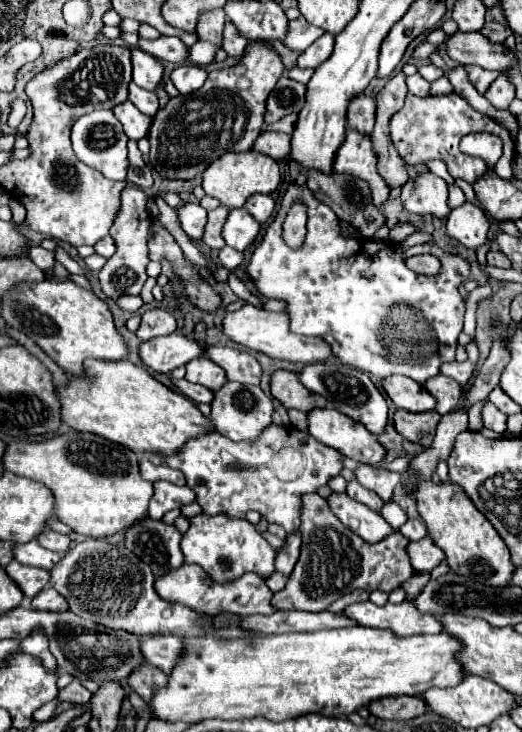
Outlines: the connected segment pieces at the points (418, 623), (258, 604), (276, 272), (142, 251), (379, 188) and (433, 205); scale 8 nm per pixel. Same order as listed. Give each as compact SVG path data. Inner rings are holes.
M361 601L357 605L349 605L345 615L355 619L361 627L377 627L377 629L393 629L397 635L417 635L417 633L443 633L443 623L433 613L421 613L411 601L403 603L387 603L383 607L373 605L371 601Z
M185 563L183 569L175 569L173 573L159 577L155 581L155 591L165 601L181 603L197 613L207 613L207 615L215 615L217 611L229 611L229 613L237 613L237 615L257 615L257 613L269 615L275 611L275 607L271 605L273 593L265 585L263 577L257 577L255 573L253 575L245 573L245 577L241 577L241 581L237 581L233 585L217 585L209 579L209 575L201 567Z
M289 185L263 241L253 251L247 273L255 279L263 297L287 301L287 313L291 315L291 329L295 333L325 337L333 353L345 365L367 371L379 379L405 375L423 385L427 379L439 375L443 363L455 361L457 337L463 329L465 315L465 303L457 287L469 279L469 263L461 255L447 253L429 243L397 253L389 243L361 241L359 237L353 241L341 239L337 215L327 205L321 205L307 187ZM293 203L307 207L307 237L299 249L287 247L281 239L281 225ZM423 253L431 253L441 261L437 275L417 275L405 267L405 257ZM401 309L417 309L417 313L429 321L429 329L433 329L433 337L437 337L437 349L433 349L433 353L421 353L421 357L399 363L401 349L389 347L389 317L401 313Z
M125 187L121 193L121 209L115 217L115 223L111 227L111 237L115 239L117 251L111 259L107 259L105 267L99 271L99 281L103 287L103 293L109 297L121 297L121 295L139 295L147 273L145 267L149 263L149 251L147 241L153 237L153 219L147 211L147 195L139 187Z
M349 129L345 145L341 145L333 167L337 173L347 173L347 175L359 177L365 183L369 183L373 203L379 207L389 197L389 187L377 173L375 161L377 159L375 159L373 147L371 147L371 139Z
M419 173L415 179L409 179L401 187L401 201L409 213L433 215L447 219L449 209L449 189L447 183L433 173Z

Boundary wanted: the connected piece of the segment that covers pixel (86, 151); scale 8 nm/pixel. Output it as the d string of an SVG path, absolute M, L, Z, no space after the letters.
M91 111L83 117L79 117L73 125L73 133L71 133L71 141L73 141L73 149L75 155L89 167L101 171L107 179L115 179L121 181L127 175L127 135L123 133L121 123L115 119L115 115L111 111Z

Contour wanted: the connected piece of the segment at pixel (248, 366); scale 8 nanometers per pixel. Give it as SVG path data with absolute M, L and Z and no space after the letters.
M209 345L207 351L205 351L205 355L211 361L215 361L219 367L225 369L227 381L259 385L261 365L247 351L239 351L239 349L231 349L231 347L213 347L213 345Z

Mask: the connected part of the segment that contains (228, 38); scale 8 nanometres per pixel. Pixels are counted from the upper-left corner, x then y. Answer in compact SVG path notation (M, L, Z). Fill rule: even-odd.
M227 23L225 33L223 33L223 49L227 51L227 55L231 59L239 59L245 51L245 45L247 45L247 39L237 35L237 29L231 23Z

